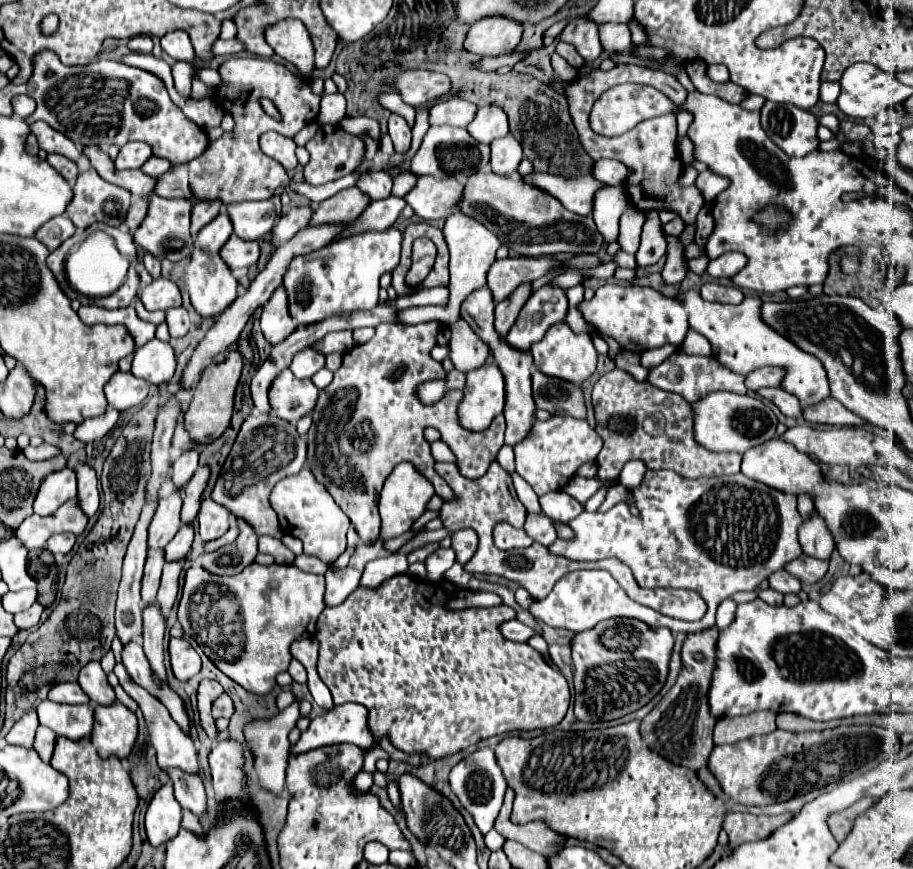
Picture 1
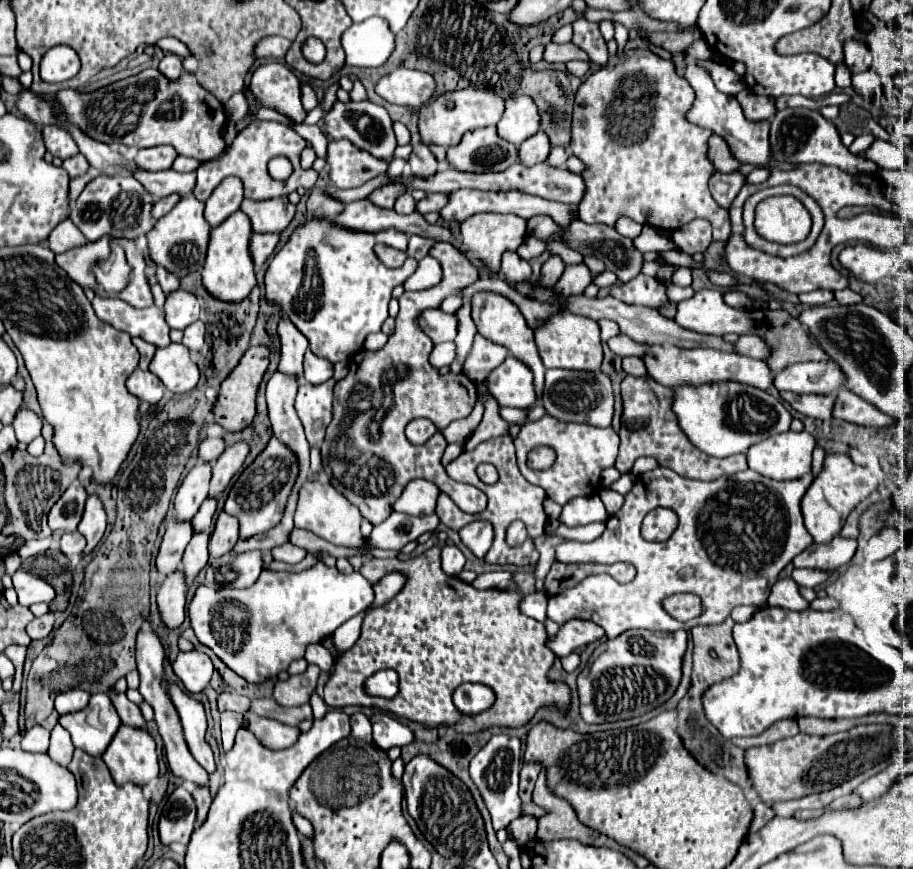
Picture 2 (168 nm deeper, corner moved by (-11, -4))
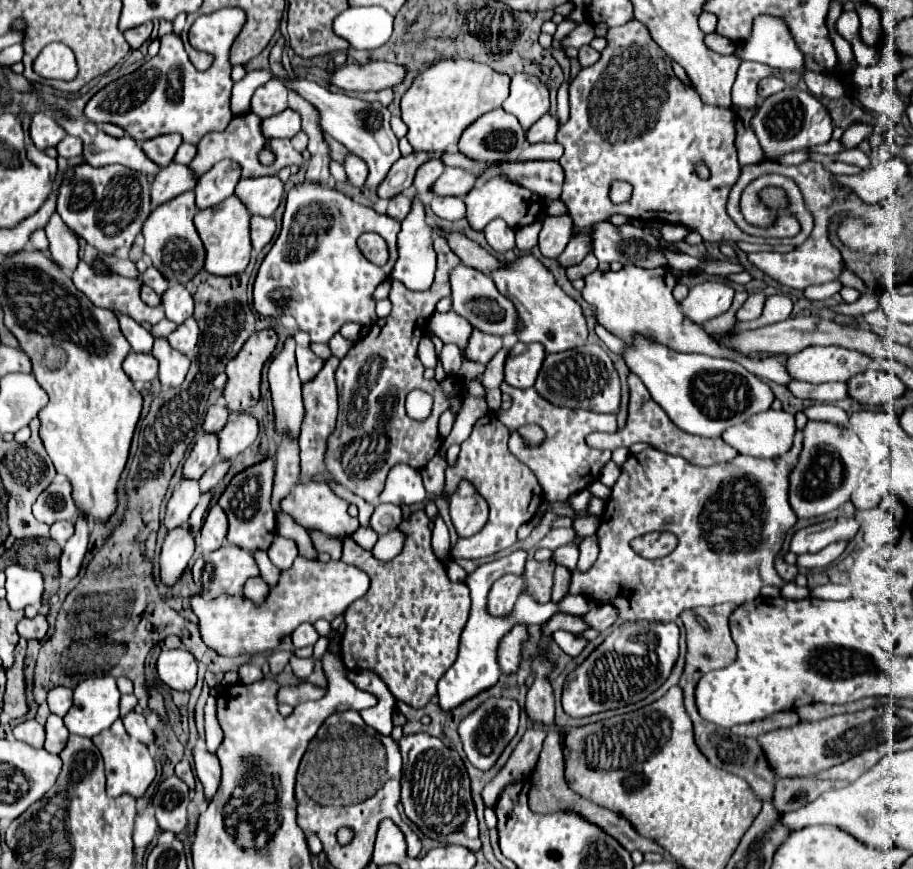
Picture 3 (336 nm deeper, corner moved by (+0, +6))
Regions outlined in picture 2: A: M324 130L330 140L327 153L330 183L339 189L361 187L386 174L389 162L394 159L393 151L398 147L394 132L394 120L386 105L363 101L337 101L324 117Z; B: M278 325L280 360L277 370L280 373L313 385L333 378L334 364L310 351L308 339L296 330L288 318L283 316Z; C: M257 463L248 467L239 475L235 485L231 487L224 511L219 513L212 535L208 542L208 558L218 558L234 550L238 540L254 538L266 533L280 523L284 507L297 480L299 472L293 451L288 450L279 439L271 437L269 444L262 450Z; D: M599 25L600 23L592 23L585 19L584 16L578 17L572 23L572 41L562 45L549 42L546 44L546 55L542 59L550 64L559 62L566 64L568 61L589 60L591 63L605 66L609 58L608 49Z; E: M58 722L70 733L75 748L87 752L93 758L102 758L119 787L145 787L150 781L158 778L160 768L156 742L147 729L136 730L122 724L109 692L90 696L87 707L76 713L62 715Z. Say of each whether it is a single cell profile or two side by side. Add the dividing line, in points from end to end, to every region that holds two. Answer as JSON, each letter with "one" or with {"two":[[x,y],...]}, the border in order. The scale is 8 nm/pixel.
{"A":{"two":[[330,140],[344,138],[375,157],[388,162]]},"B":{"two":[[308,348],[303,356],[303,380]]},"C":{"two":[[224,511],[231,514],[238,521],[239,539]]},"D":{"two":[[571,42],[574,42],[587,55],[588,59]]},"E":{"two":[[121,723],[102,753],[102,757]]}}

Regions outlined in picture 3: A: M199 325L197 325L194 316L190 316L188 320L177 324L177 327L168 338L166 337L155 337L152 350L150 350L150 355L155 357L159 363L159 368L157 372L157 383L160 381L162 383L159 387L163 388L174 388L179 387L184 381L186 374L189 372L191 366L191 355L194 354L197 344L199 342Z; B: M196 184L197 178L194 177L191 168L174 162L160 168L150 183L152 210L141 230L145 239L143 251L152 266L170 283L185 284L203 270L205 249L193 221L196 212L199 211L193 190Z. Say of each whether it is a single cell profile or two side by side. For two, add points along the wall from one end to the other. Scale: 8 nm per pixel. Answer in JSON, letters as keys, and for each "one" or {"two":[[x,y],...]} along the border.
{"A":{"two":[[168,338],[167,341],[174,348],[189,357]]},"B":{"two":[[192,190],[188,189],[152,209]]}}

